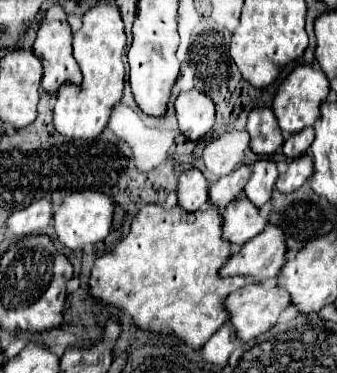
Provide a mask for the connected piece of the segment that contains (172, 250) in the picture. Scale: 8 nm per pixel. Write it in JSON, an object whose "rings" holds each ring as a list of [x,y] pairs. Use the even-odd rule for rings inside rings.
{"rings":[[[156,204],[144,206],[132,220],[130,234],[116,244],[114,250],[100,256],[90,272],[90,296],[106,306],[114,306],[132,316],[132,324],[162,336],[174,336],[186,346],[198,350],[228,320],[224,300],[232,290],[244,286],[244,278],[220,278],[218,270],[230,258],[232,246],[222,238],[222,216],[214,206],[186,212],[178,206],[164,210]]]}

